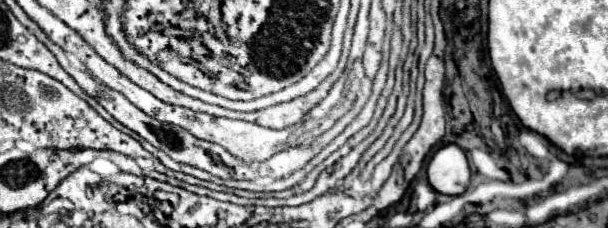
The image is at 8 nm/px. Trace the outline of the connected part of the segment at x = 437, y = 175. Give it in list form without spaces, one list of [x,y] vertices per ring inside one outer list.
[[[457,144],[443,146],[431,158],[427,166],[427,178],[429,178],[429,184],[441,194],[449,194],[449,196],[463,194],[471,178],[465,150]]]

